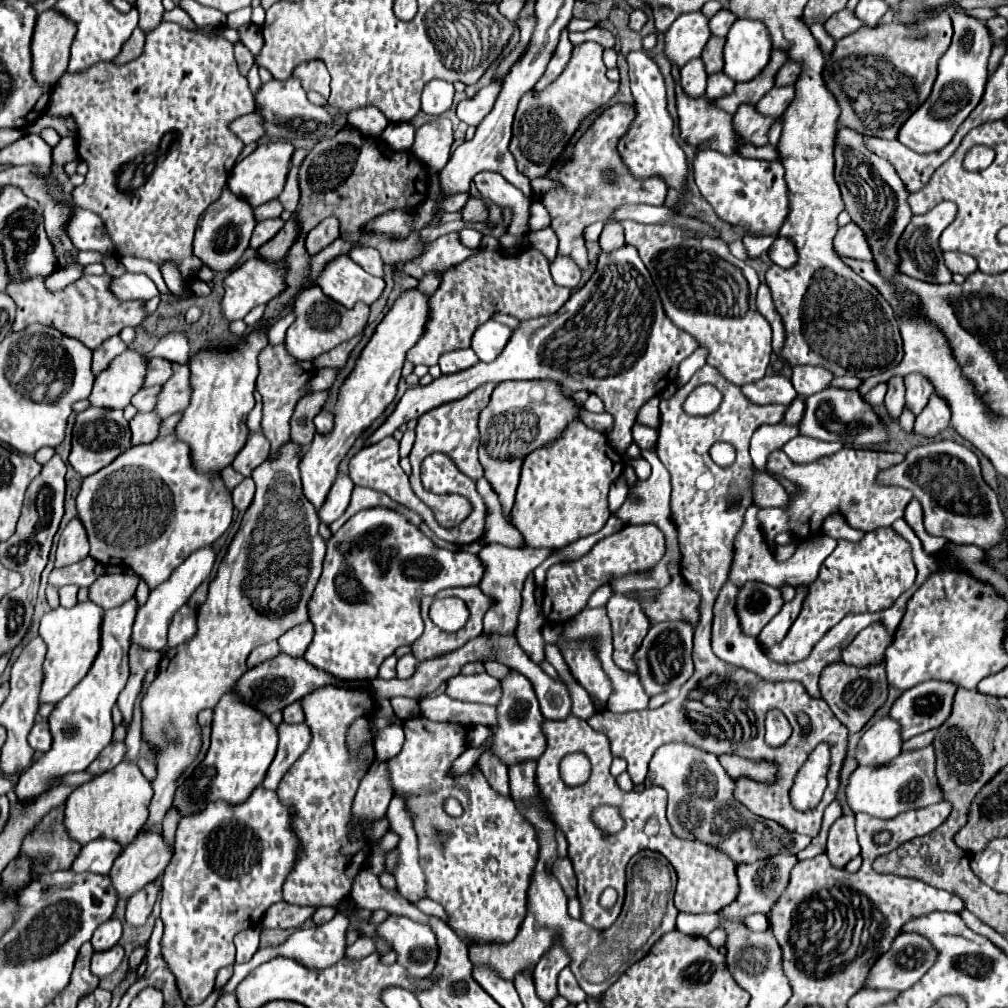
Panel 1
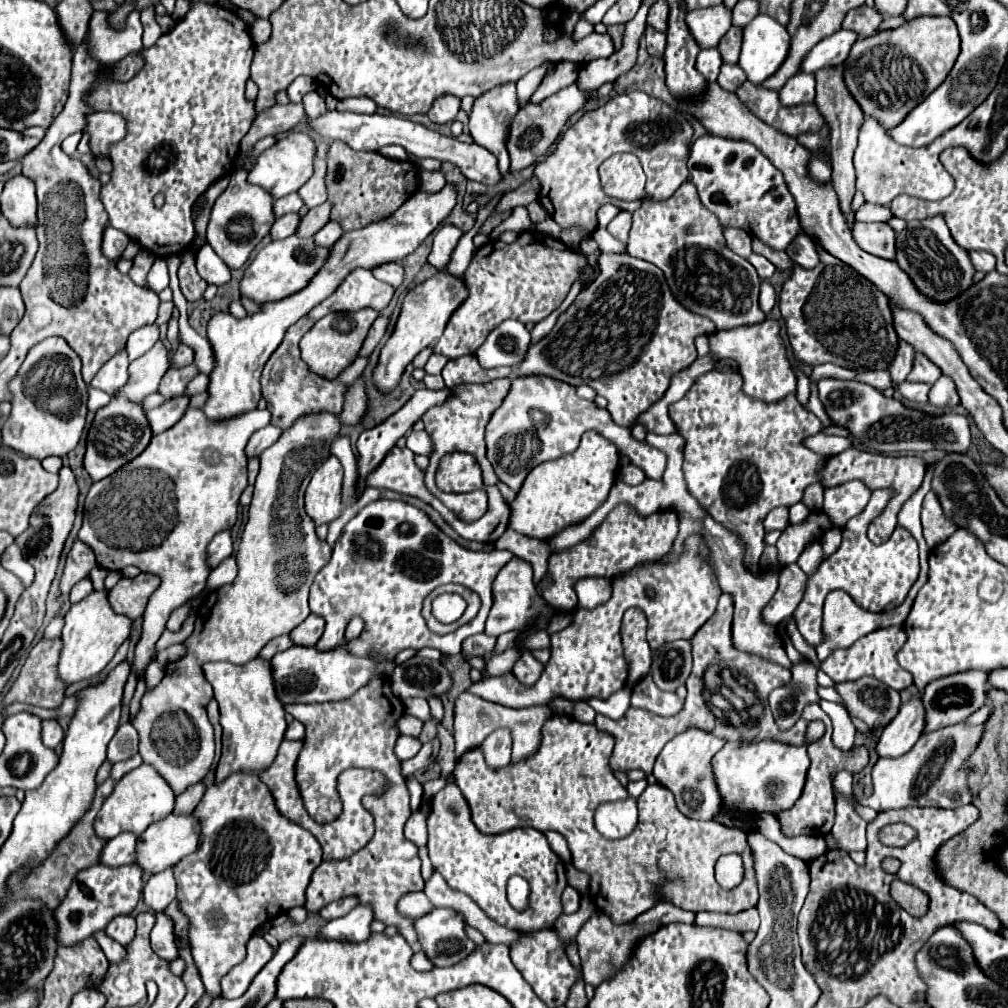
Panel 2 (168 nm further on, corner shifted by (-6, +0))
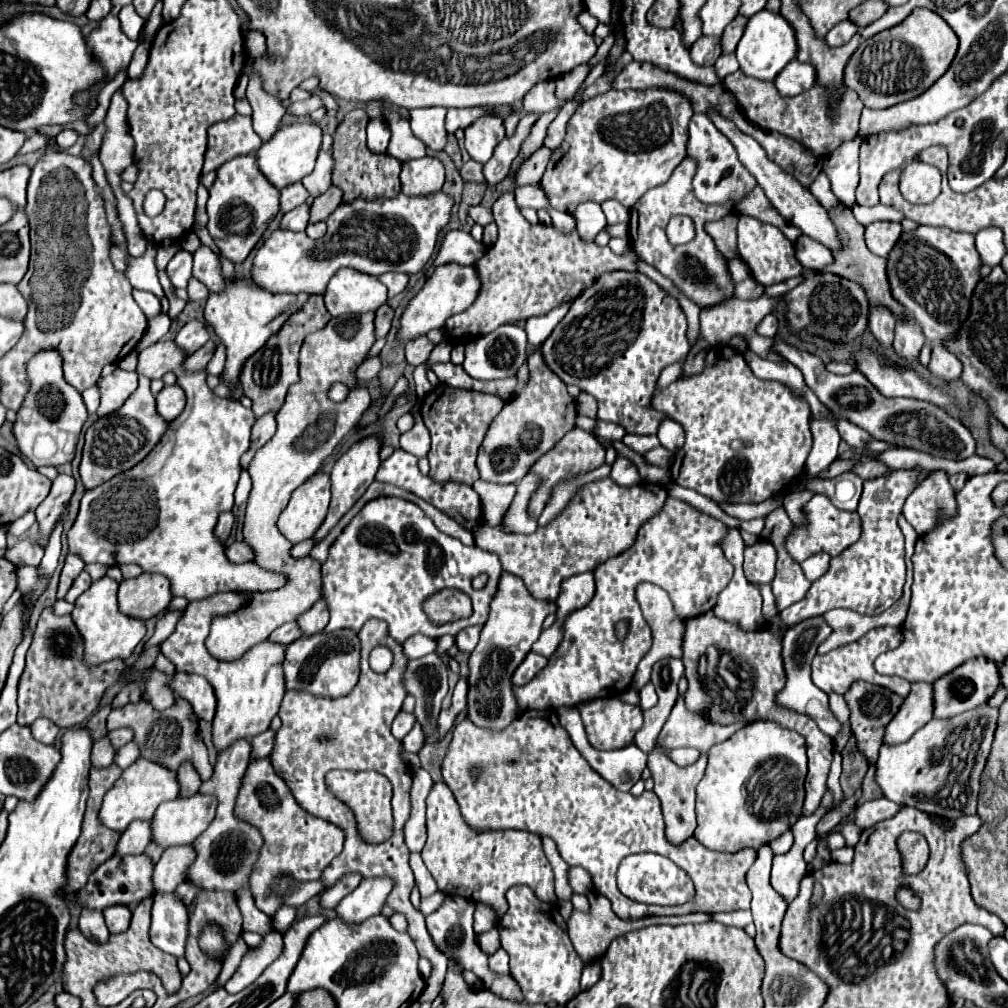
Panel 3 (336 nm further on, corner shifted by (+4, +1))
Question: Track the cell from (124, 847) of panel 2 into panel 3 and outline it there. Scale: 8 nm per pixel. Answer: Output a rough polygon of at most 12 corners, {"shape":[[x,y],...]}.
{"shape":[[150,821],[130,823],[116,855],[140,855],[150,843]]}

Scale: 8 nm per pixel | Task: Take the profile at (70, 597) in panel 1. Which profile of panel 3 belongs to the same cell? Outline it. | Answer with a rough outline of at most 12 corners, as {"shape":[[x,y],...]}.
{"shape":[[86,571],[76,577],[64,599],[74,603],[92,585]]}

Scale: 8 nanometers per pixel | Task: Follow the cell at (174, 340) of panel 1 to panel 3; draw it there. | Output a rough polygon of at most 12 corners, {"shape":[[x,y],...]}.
{"shape":[[218,347],[206,365],[206,373],[220,375],[224,367],[224,347]]}

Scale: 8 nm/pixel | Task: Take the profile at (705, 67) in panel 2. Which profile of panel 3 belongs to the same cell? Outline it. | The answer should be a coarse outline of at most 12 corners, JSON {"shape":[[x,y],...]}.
{"shape":[[700,37],[690,47],[698,67],[712,67],[720,57],[720,39]]}

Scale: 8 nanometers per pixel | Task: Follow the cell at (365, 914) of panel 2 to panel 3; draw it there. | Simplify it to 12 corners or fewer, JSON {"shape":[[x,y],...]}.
{"shape":[[362,879],[336,907],[336,917],[358,925],[380,915],[390,879]]}

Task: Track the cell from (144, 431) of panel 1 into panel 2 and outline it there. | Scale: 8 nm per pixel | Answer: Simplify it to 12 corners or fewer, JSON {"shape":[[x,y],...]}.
{"shape":[[186,394],[148,410],[154,434],[172,428],[186,412]]}

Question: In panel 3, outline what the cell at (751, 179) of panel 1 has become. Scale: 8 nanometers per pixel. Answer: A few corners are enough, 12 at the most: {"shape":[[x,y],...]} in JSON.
{"shape":[[706,113],[690,119],[694,195],[738,205],[758,183]]}

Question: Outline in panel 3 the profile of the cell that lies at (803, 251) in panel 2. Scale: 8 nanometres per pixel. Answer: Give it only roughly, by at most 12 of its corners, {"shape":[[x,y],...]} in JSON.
{"shape":[[808,235],[796,239],[794,253],[806,271],[820,271],[832,251]]}

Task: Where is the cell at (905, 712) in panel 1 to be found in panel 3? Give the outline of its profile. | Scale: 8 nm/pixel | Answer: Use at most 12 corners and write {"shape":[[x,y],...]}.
{"shape":[[970,659],[934,681],[934,717],[986,703],[996,663]]}

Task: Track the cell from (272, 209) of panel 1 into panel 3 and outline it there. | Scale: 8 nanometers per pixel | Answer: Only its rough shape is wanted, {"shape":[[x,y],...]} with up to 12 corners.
{"shape":[[300,183],[280,189],[280,213],[308,199]]}

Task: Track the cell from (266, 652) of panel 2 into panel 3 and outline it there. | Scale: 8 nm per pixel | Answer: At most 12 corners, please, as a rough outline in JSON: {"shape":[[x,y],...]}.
{"shape":[[284,623],[270,633],[268,641],[288,643],[302,633],[296,623]]}

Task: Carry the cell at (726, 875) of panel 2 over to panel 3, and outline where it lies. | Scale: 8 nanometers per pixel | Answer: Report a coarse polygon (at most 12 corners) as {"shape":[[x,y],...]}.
{"shape":[[748,723],[708,751],[696,839],[758,849],[798,821],[806,743]]}

